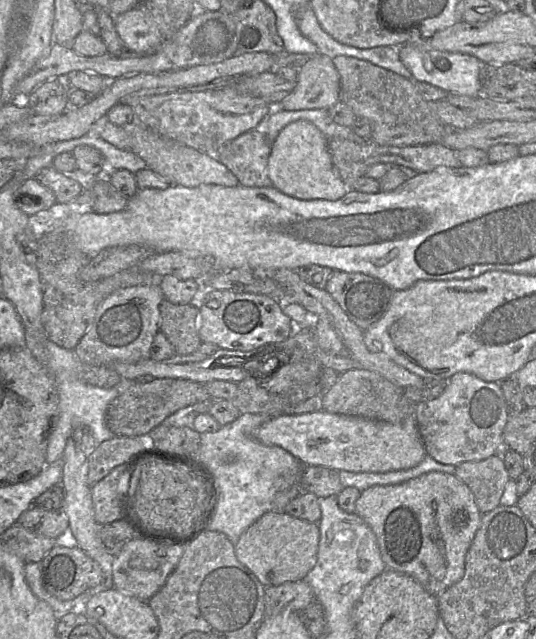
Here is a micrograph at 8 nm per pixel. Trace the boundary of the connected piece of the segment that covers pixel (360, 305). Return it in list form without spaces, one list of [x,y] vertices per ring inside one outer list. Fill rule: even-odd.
[[[334,271],[325,290],[363,331],[383,316],[394,293],[375,277],[344,271]]]

